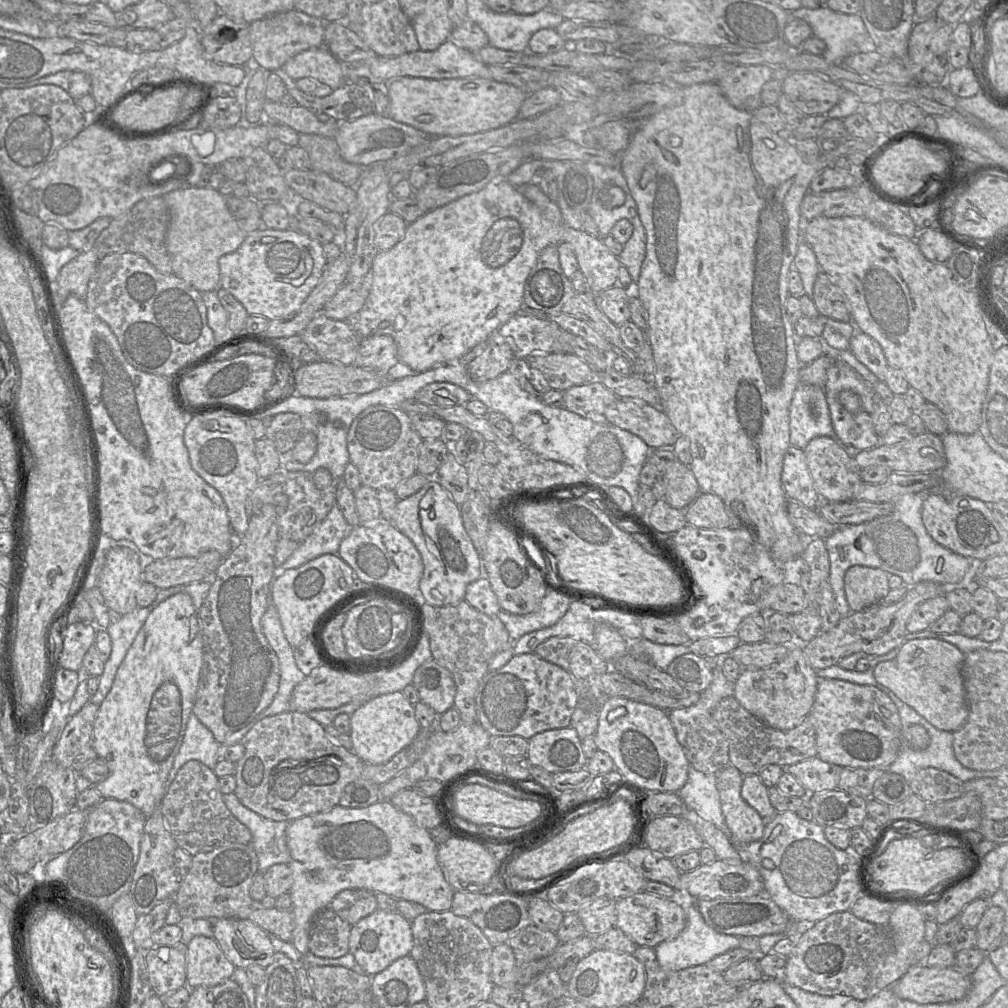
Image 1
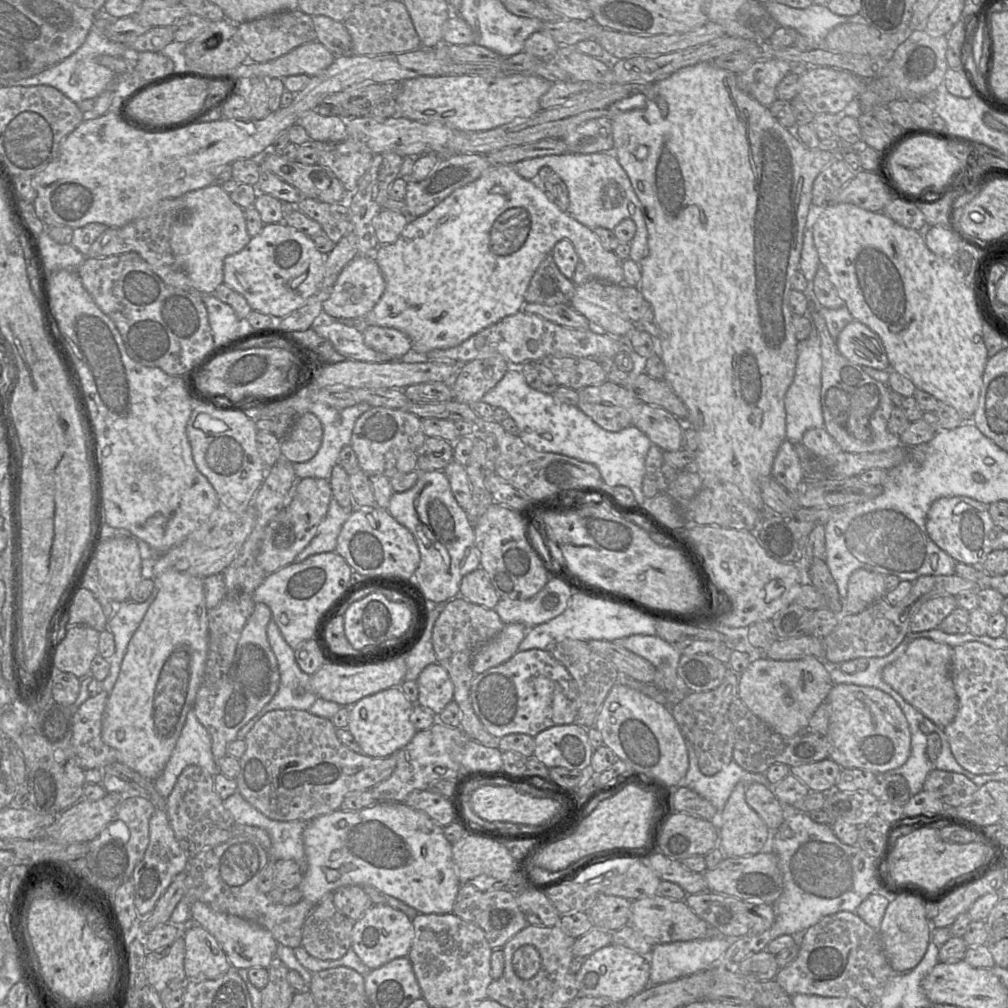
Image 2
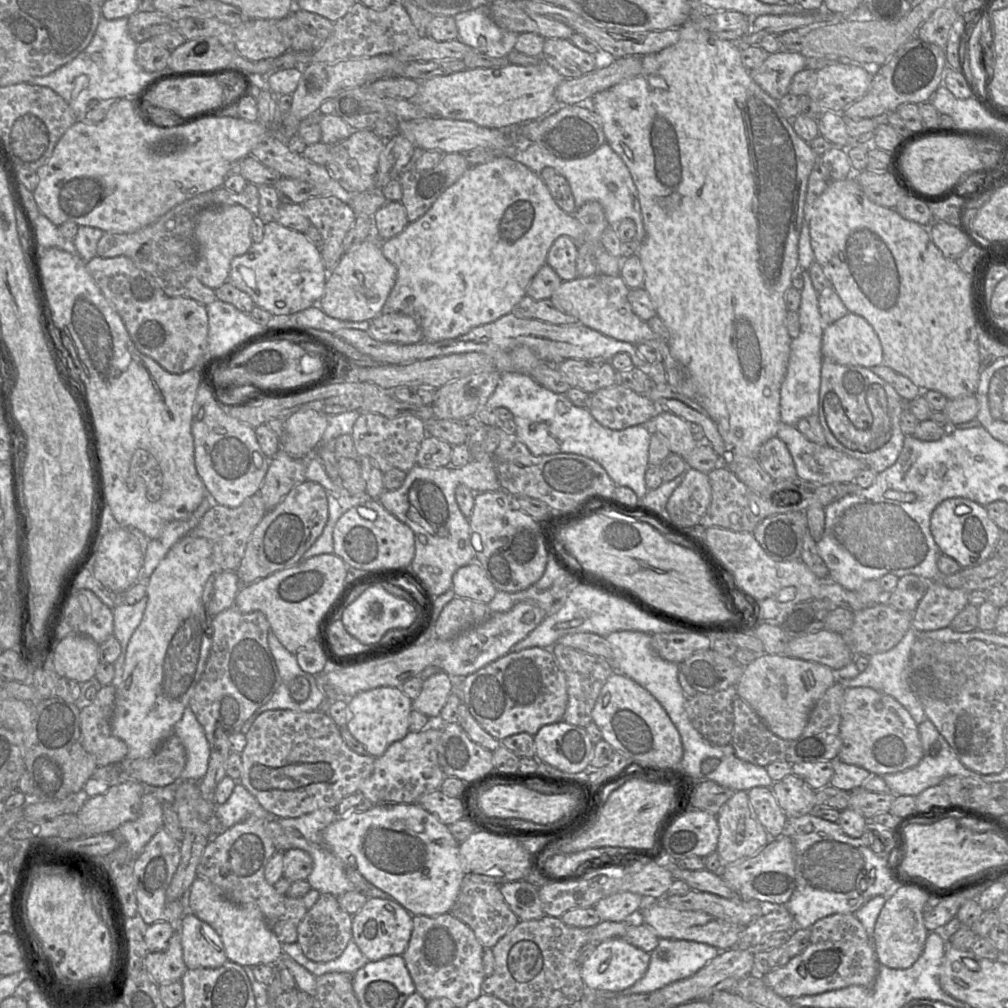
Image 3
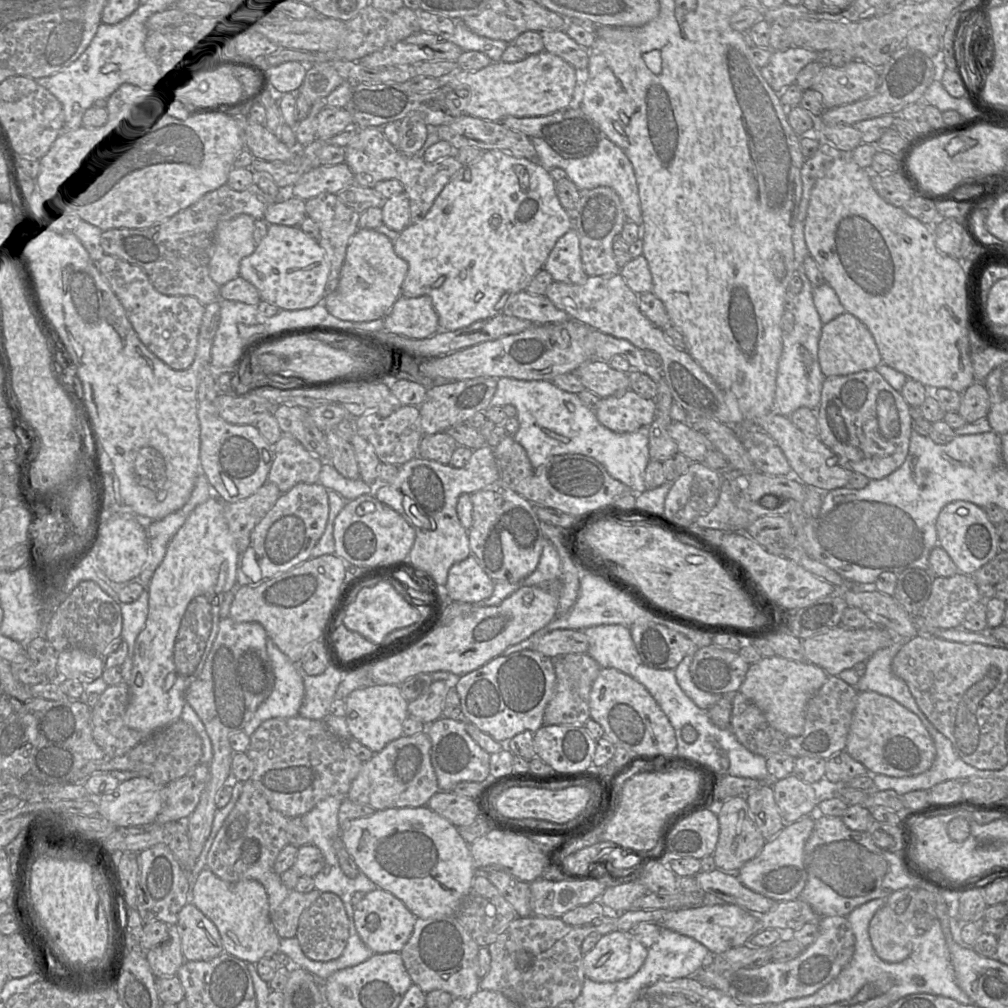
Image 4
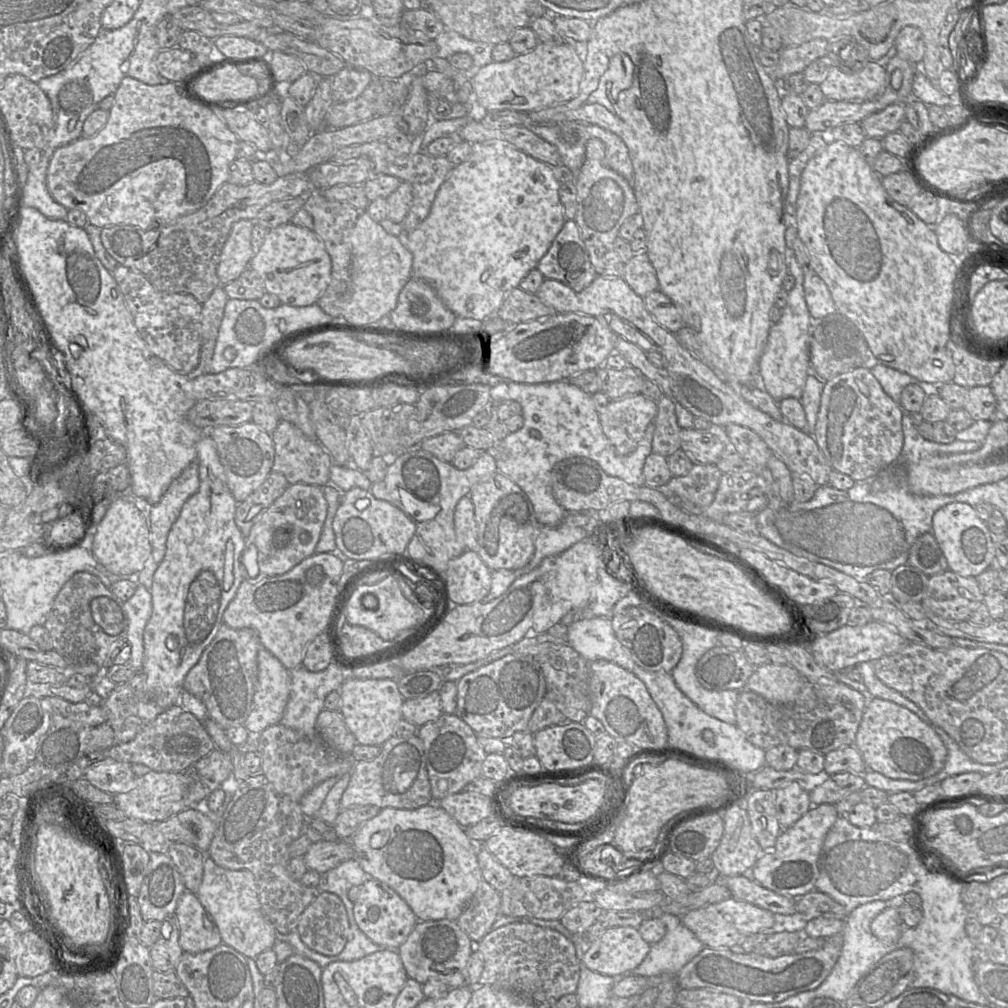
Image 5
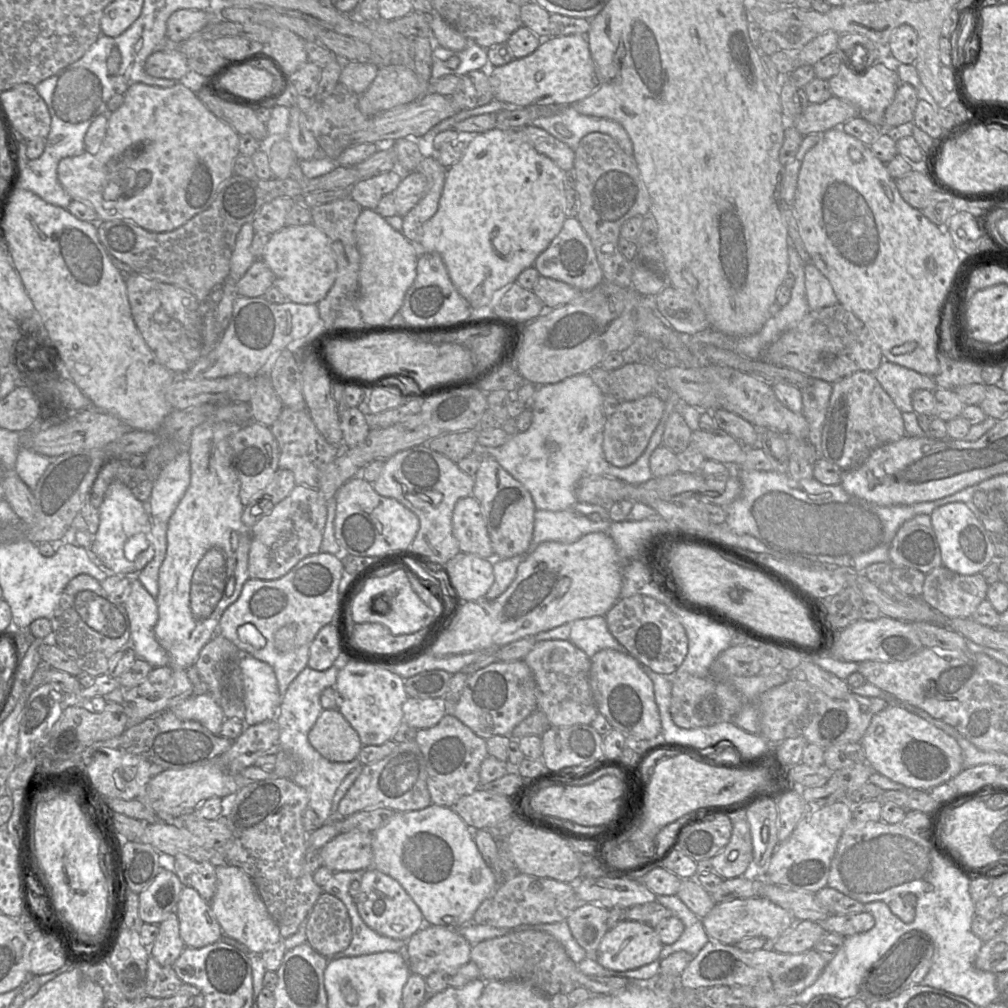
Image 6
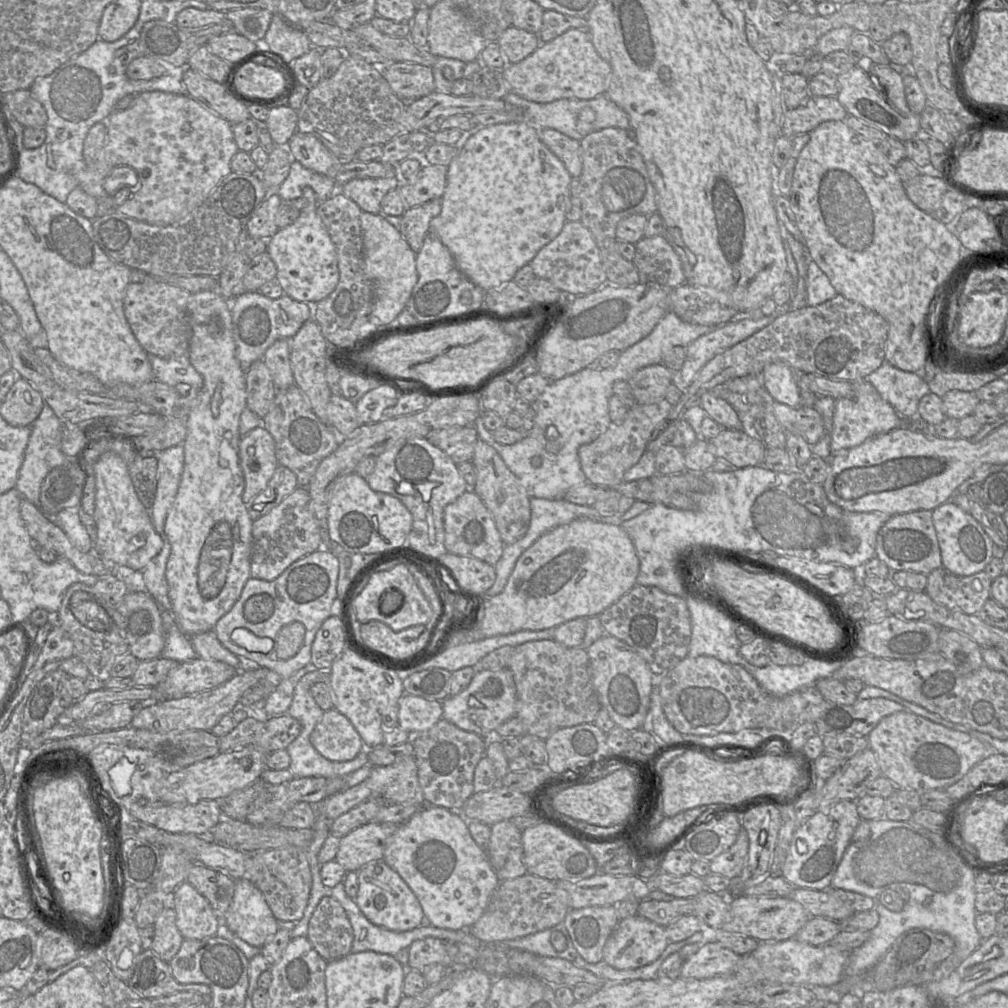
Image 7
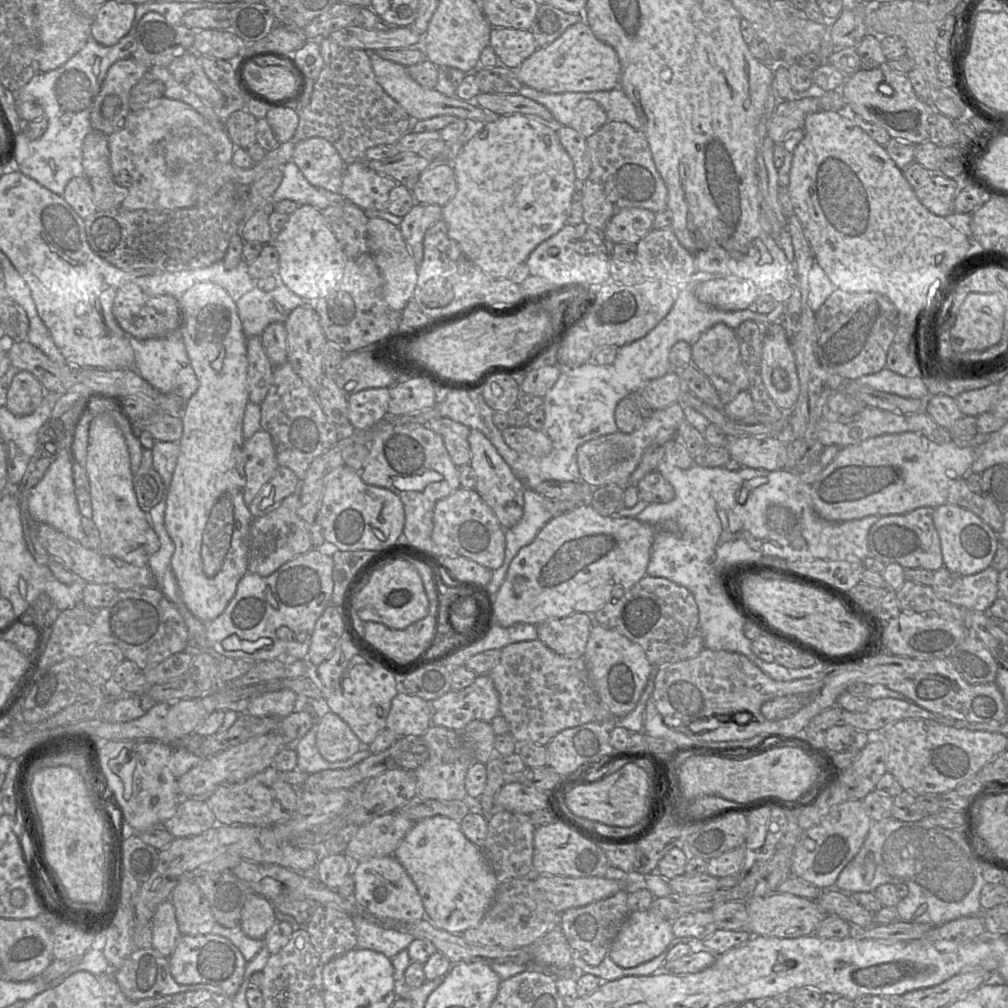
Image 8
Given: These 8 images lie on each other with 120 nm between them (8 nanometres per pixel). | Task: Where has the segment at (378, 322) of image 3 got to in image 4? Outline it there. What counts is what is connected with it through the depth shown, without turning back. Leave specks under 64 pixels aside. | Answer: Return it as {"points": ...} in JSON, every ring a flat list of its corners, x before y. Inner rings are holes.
{"points":[[400,295,384,317,384,330,411,339,434,335,439,331,439,322,431,298]]}

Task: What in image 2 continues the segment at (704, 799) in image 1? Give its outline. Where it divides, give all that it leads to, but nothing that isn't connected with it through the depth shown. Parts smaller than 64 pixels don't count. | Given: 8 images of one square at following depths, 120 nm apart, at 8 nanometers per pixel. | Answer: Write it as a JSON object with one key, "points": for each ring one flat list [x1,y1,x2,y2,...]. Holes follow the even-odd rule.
{"points":[[685,739,688,753,688,770,680,786,686,786,708,800,718,811,723,810,732,790,738,783,760,783,773,786,764,773,752,773,741,768,734,760,712,776,705,776,698,767,698,760,691,742]]}

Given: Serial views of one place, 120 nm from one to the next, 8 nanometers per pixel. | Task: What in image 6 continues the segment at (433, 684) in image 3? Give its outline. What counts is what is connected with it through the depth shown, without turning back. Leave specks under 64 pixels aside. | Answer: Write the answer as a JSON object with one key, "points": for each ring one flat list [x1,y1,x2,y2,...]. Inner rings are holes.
{"points":[[407,698,402,705,403,722,419,730,435,726,446,715,444,698]]}

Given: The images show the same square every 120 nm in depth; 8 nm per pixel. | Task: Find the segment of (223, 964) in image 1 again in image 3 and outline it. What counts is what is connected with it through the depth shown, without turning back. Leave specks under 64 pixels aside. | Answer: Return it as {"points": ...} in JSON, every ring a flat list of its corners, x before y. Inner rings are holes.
{"points":[[187,913,180,922,171,924,174,924,174,932,180,934,187,969,218,968,228,960,216,931,194,914]]}

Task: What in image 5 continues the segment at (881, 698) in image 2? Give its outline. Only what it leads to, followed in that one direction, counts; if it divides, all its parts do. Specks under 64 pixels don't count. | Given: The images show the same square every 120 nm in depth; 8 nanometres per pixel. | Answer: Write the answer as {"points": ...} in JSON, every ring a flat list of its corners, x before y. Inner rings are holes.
{"points":[[869,698,858,727,854,747,860,753,865,768,869,767,892,779,917,781,942,770,947,748,940,736,916,714,889,700]]}

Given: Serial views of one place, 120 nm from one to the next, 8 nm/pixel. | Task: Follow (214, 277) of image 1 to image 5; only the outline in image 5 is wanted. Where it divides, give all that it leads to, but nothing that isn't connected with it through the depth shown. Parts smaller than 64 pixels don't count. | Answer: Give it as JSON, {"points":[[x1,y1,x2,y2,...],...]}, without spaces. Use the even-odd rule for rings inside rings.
{"points":[[241,219,233,225,222,248,217,267,217,275,222,285,234,281,249,267,255,255,251,244,253,227,254,221,246,219]]}

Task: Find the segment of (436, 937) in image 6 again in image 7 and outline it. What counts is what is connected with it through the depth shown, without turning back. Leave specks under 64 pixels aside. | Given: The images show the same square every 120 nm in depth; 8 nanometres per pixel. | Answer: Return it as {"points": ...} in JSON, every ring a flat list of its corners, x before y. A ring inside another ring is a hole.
{"points":[[427,937,416,940,412,942,408,949,408,968,423,975,433,964,441,964,445,967,453,965,445,941,442,939]]}

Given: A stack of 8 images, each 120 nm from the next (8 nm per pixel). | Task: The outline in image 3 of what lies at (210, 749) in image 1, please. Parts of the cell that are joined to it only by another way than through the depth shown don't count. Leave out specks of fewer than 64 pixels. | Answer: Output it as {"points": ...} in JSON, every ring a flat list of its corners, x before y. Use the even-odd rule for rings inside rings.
{"points":[[188,706,173,729,186,751,186,764,180,777,171,785,187,780,200,781,206,774,210,757,209,743,202,725]]}

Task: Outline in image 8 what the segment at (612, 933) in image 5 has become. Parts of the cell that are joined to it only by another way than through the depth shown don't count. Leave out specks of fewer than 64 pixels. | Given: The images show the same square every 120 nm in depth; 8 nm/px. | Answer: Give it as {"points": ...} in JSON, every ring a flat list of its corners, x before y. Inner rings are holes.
{"points":[[651,910,630,912,613,939,608,956,622,968,632,968,659,956,675,937,672,922]]}

